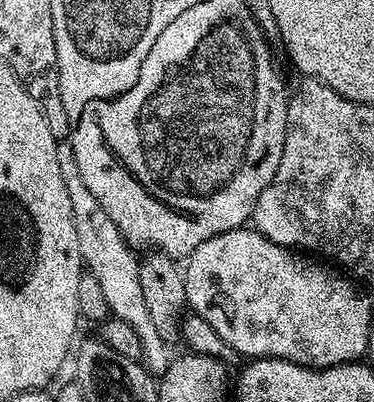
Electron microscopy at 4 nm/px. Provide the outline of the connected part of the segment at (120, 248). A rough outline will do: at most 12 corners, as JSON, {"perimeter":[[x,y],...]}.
{"perimeter":[[69,142],[56,159],[85,271],[110,316],[136,330],[140,363],[165,374],[171,345],[152,326],[139,257],[84,184]]}

